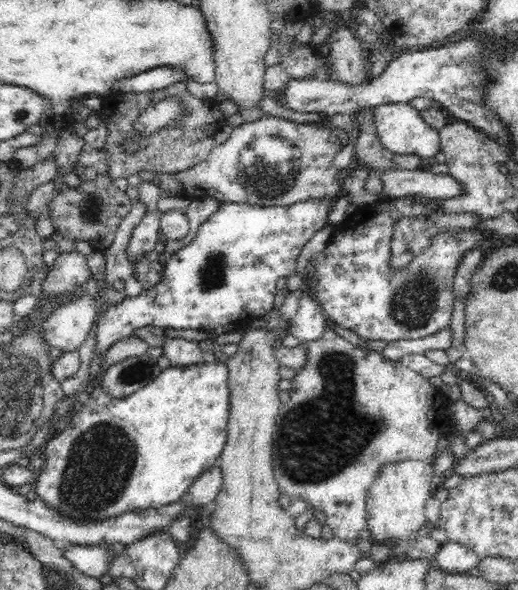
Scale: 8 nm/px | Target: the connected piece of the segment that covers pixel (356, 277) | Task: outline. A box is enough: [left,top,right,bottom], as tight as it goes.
[311,197,487,343]

